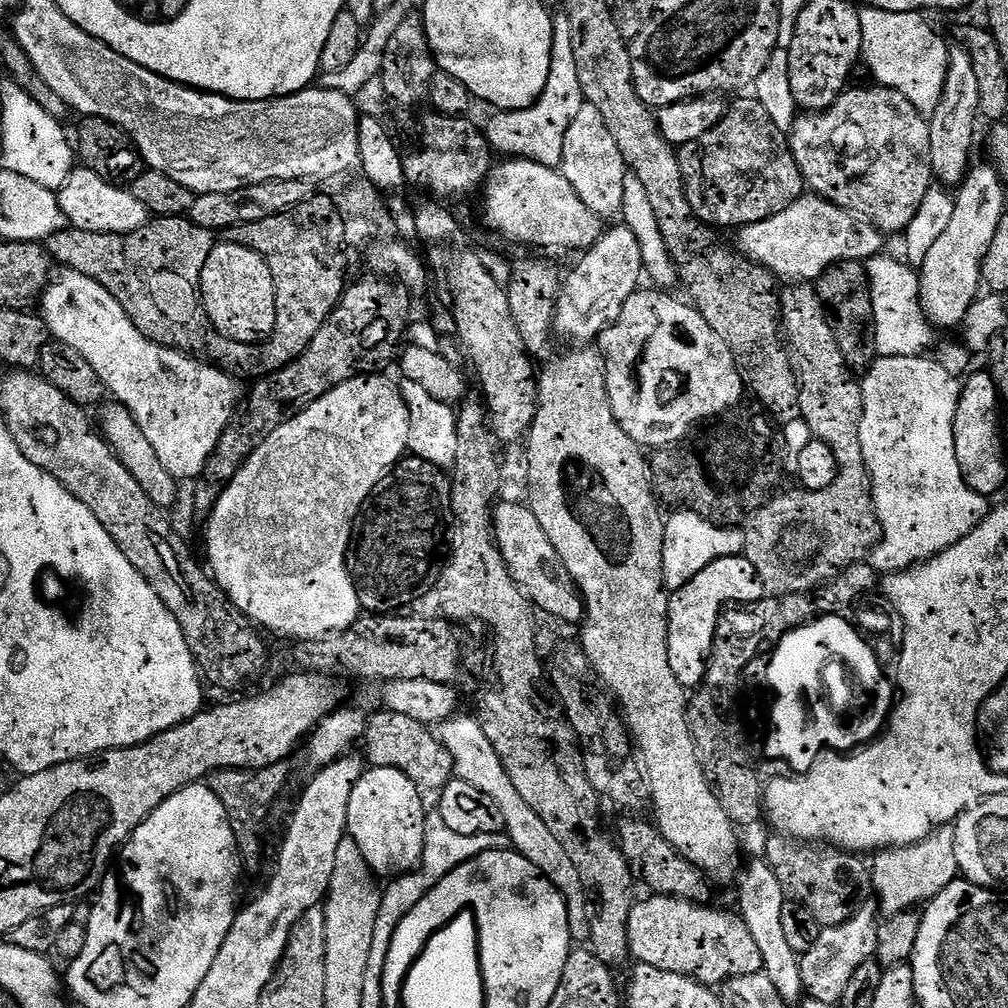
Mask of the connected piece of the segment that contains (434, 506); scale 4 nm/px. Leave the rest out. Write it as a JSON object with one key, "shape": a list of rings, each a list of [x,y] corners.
{"shape":[[[409,455],[400,461],[392,471],[388,472],[378,482],[378,486],[374,486],[374,490],[366,498],[366,502],[360,507],[360,512],[356,515],[352,522],[352,537],[348,543],[348,573],[356,587],[358,594],[358,602],[361,609],[368,614],[396,614],[401,610],[407,609],[416,599],[426,594],[436,580],[439,578],[440,567],[446,556],[446,545],[450,540],[450,529],[453,526],[453,518],[451,514],[451,479],[449,473],[443,468],[434,466],[430,462],[420,460],[416,456]]]}

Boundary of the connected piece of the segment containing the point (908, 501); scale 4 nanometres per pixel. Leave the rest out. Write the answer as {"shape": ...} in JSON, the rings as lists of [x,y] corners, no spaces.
{"shape":[[[924,354],[882,356],[873,360],[863,373],[860,386],[860,393],[864,395],[860,427],[862,454],[872,479],[872,500],[876,503],[882,533],[870,553],[870,563],[877,574],[904,572],[915,564],[923,564],[966,538],[970,530],[988,517],[989,497],[970,490],[962,478],[954,450],[954,414],[958,410],[961,387],[957,377],[948,374],[935,359]]]}

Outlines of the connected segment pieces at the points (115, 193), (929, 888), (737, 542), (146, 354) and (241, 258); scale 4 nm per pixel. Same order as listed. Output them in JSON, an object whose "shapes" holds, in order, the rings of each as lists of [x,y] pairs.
{"shapes":[[[[73,167],[66,182],[58,189],[60,209],[65,221],[73,228],[95,232],[133,232],[147,224],[150,214],[127,187],[108,184],[94,170]]],[[[945,826],[916,844],[908,844],[904,848],[885,848],[871,857],[872,887],[875,895],[880,895],[879,911],[885,917],[907,912],[933,900],[939,892],[946,890],[946,886],[950,886],[950,882],[958,879],[960,867],[954,854],[955,837],[955,827]]],[[[673,511],[664,526],[664,549],[662,550],[662,570],[664,587],[675,590],[686,586],[694,574],[706,570],[710,562],[718,558],[739,556],[744,550],[744,534],[740,528],[719,528],[693,512]]],[[[60,268],[53,275],[38,301],[38,312],[44,318],[49,337],[55,343],[70,346],[70,350],[78,350],[78,354],[82,354],[82,358],[94,366],[94,374],[102,378],[111,399],[115,403],[124,404],[134,414],[138,426],[142,426],[142,434],[146,434],[146,442],[154,446],[162,466],[170,470],[172,477],[177,482],[195,481],[203,472],[210,454],[214,454],[222,434],[237,415],[236,403],[242,400],[242,392],[240,396],[236,389],[237,377],[227,376],[215,364],[155,344],[146,338],[146,334],[142,334],[142,330],[138,330],[138,326],[134,326],[134,322],[130,322],[126,310],[118,306],[110,290],[102,290],[94,278],[86,278],[86,274],[78,274],[69,268]]],[[[218,242],[206,258],[206,265],[200,275],[200,299],[204,312],[216,332],[223,337],[247,344],[264,343],[273,334],[277,320],[276,285],[266,260],[257,251],[238,243]]]]}

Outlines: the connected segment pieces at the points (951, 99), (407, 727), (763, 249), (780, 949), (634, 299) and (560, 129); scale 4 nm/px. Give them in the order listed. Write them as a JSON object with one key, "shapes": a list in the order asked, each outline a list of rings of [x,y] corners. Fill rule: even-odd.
{"shapes":[[[[949,47],[944,93],[928,120],[932,175],[941,185],[959,186],[968,177],[970,165],[973,163],[972,143],[976,140],[976,120],[978,121],[979,116],[980,95],[978,94],[978,74],[974,74],[974,62],[967,48]]],[[[387,710],[372,712],[368,717],[366,725],[366,741],[368,740],[368,756],[366,760],[374,768],[396,768],[406,778],[410,778],[416,783],[417,788],[427,790],[429,788],[433,794],[439,793],[451,780],[454,779],[454,769],[450,750],[442,746],[439,735],[432,731],[427,724],[419,724],[414,718],[406,718],[406,714],[394,714]]],[[[815,194],[799,196],[794,206],[786,206],[782,214],[774,214],[762,222],[744,225],[739,229],[738,236],[740,236],[739,251],[755,264],[768,268],[773,276],[784,282],[815,282],[828,267],[843,260],[867,262],[885,251],[884,240],[886,240],[885,233],[879,232],[869,220],[857,216],[854,212],[848,212],[828,200],[823,200],[821,196]]],[[[757,858],[749,868],[747,865],[741,871],[738,877],[739,884],[738,914],[746,922],[754,942],[758,942],[758,950],[764,959],[763,971],[768,973],[770,982],[778,986],[778,994],[782,994],[784,1000],[795,1002],[798,999],[799,1001],[806,991],[800,973],[800,956],[794,950],[790,950],[790,942],[786,942],[786,933],[782,931],[782,906],[786,897],[782,882],[778,882],[778,874],[774,874],[772,867],[763,859]]],[[[638,290],[626,298],[618,318],[600,333],[598,345],[604,351],[602,360],[606,365],[608,397],[614,418],[622,430],[630,434],[633,442],[655,450],[680,443],[697,426],[719,417],[729,408],[737,407],[741,403],[740,395],[745,395],[746,385],[740,377],[740,367],[736,365],[732,351],[724,345],[722,338],[718,338],[718,334],[714,334],[714,330],[710,330],[699,310],[683,299],[675,300],[667,291],[644,291]],[[676,384],[680,384],[680,392],[672,396],[672,388],[676,388]]],[[[560,14],[552,22],[550,78],[546,78],[546,88],[542,90],[540,99],[528,108],[519,108],[513,112],[497,111],[496,117],[489,122],[488,128],[486,124],[488,142],[501,157],[533,160],[547,168],[559,169],[566,142],[566,130],[570,130],[570,122],[574,122],[574,114],[582,110],[585,102],[582,86],[578,82],[578,70],[574,66],[570,22],[567,16]]]]}

